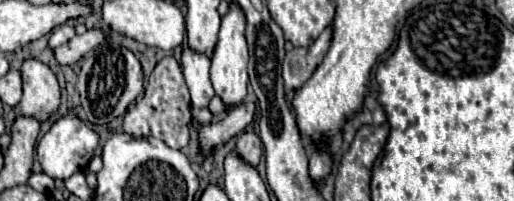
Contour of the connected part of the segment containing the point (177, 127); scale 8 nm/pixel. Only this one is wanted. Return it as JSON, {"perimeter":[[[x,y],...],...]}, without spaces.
{"perimeter":[[[164,56],[152,70],[144,96],[128,106],[124,114],[124,132],[144,138],[154,136],[164,140],[168,146],[180,150],[188,144],[190,122],[192,122],[190,94],[180,70],[180,62],[174,56]]]}

